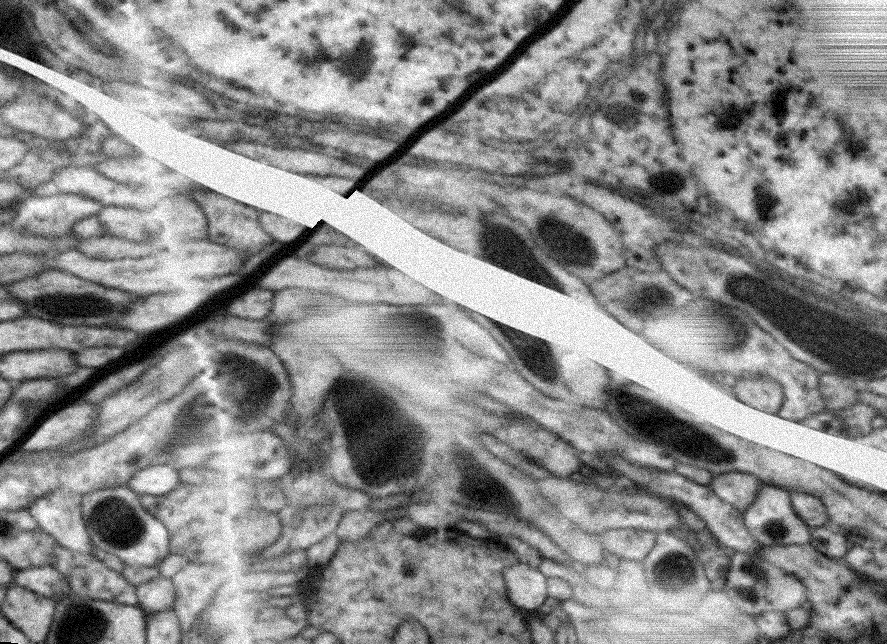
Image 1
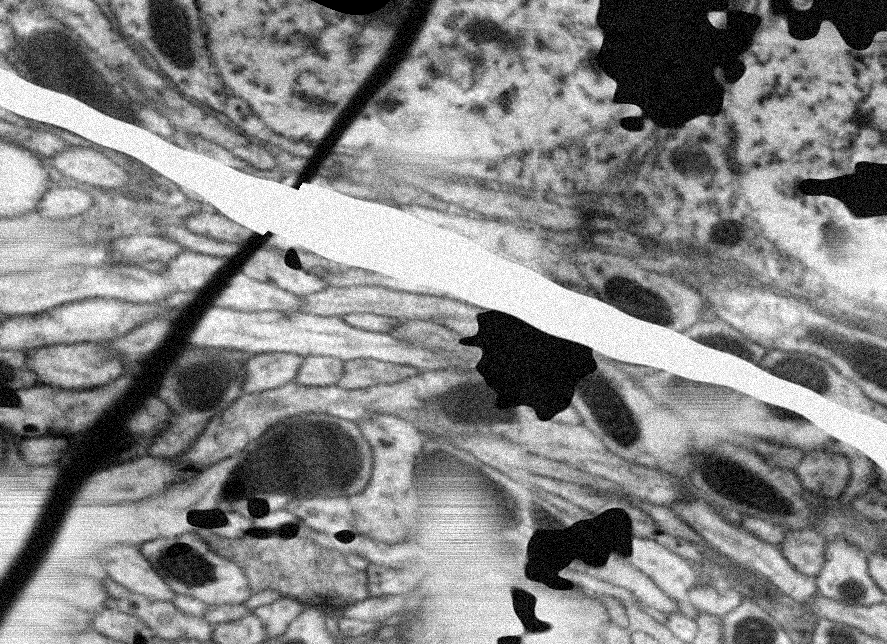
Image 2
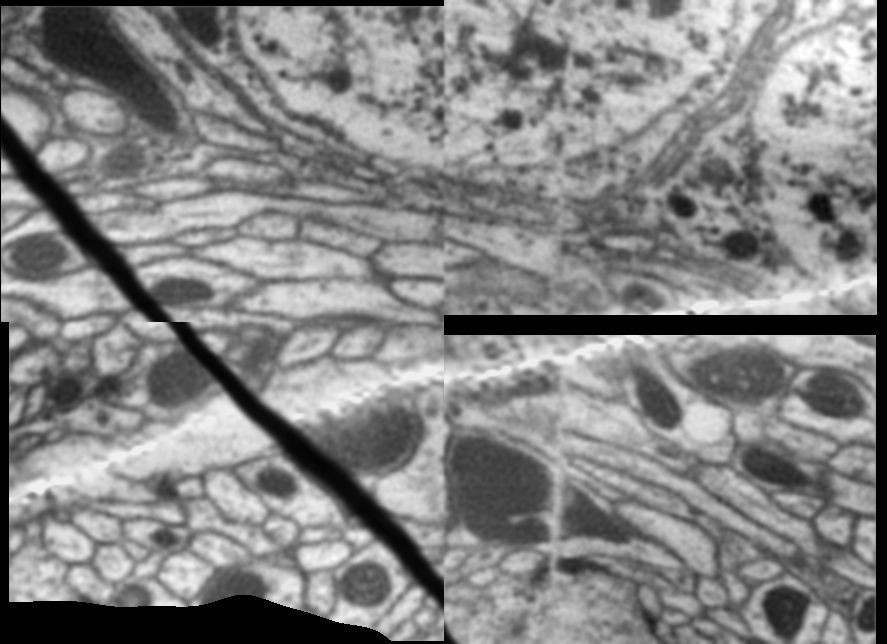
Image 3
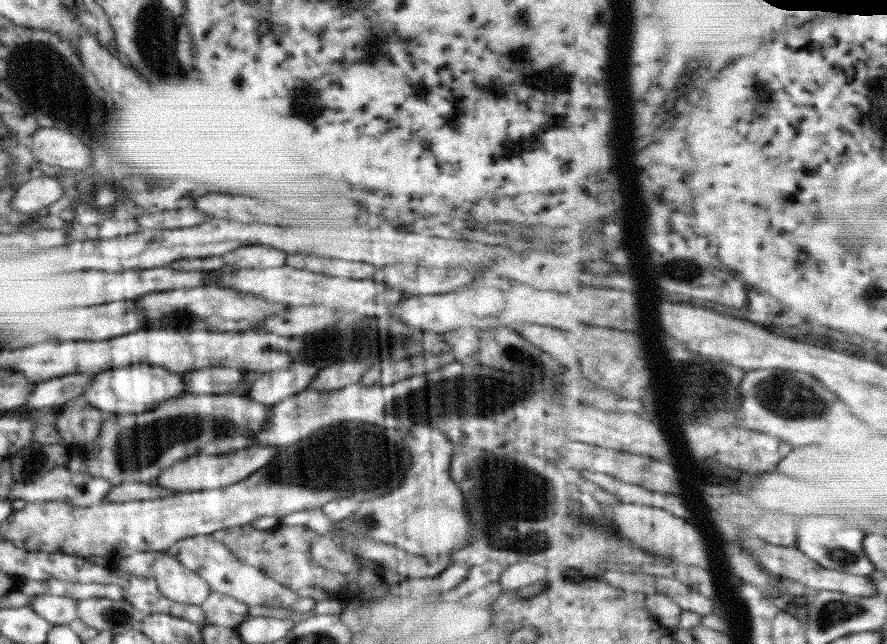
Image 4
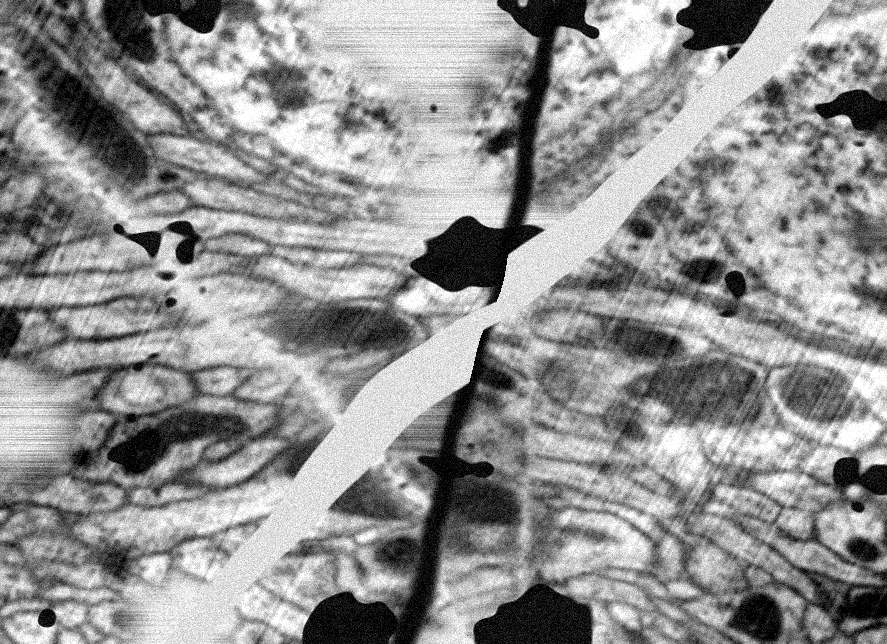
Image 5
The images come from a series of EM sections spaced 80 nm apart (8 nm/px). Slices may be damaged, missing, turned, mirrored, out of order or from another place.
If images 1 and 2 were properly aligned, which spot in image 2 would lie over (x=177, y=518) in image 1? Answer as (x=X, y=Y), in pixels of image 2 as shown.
(x=254, y=555)

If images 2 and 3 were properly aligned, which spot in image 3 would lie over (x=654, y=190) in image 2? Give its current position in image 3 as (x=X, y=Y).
(x=678, y=198)

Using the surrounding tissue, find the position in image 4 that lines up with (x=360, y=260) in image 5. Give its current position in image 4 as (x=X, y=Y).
(x=380, y=273)

